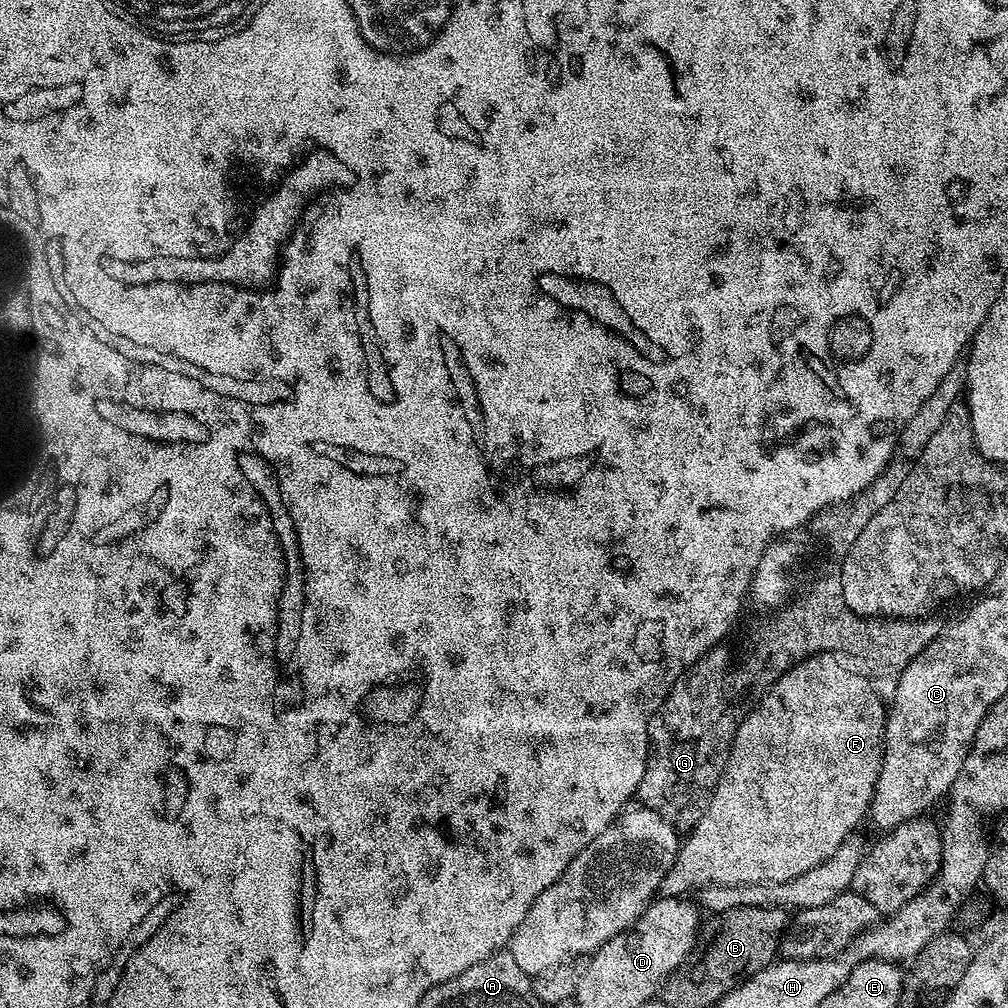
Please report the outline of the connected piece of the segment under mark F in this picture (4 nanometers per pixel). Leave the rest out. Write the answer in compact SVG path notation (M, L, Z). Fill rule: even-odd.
M822 652L814 656L809 656L808 659L802 661L800 664L796 664L786 675L781 676L779 680L776 681L775 684L772 685L771 688L768 689L767 692L764 693L763 696L760 697L758 703L753 707L752 711L745 716L744 721L740 723L738 726L738 730L736 731L736 737L734 738L734 742L732 743L732 749L730 750L730 758L726 762L726 766L724 767L724 773L722 774L722 778L718 782L718 786L716 789L712 791L712 800L708 803L708 809L706 810L706 814L702 814L702 818L699 822L692 827L692 829L687 833L686 839L681 843L680 853L678 854L678 858L674 862L674 866L668 871L666 874L666 878L662 882L662 886L660 887L659 895L663 896L683 896L685 897L687 894L692 894L688 892L692 892L697 888L697 890L703 889L705 886L709 884L781 884L782 882L790 882L794 878L798 878L802 874L806 874L806 870L814 870L814 866L818 866L822 862L826 862L831 858L835 852L838 850L838 846L842 846L842 842L848 836L853 835L857 831L856 828L860 823L865 823L866 817L869 815L871 806L872 806L872 795L874 794L874 790L876 789L876 783L878 782L878 774L880 773L880 767L882 766L882 758L884 757L884 746L883 746L883 738L884 738L884 722L886 719L886 704L882 699L879 692L873 687L871 679L863 671L855 672L852 668L847 668L846 665L843 664L841 657L839 655L830 653L830 652Z

